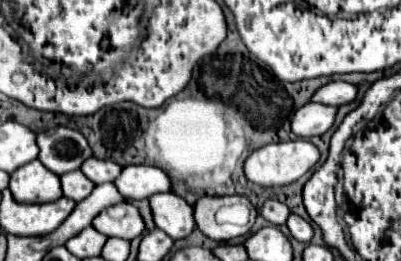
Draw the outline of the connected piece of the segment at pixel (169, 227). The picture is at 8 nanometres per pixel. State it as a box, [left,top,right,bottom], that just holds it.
[151,193,195,239]

